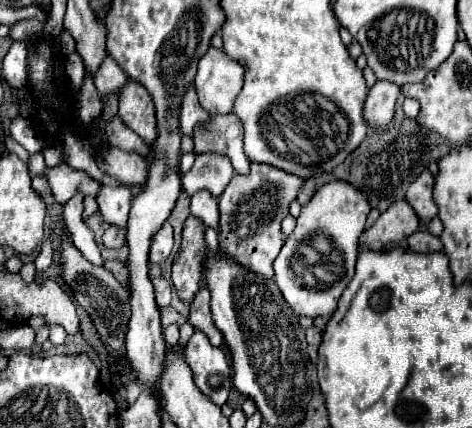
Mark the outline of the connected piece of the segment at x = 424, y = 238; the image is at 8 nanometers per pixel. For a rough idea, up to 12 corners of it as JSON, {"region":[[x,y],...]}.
{"region":[[425,229],[415,231],[407,241],[415,253],[439,253],[441,239]]}

